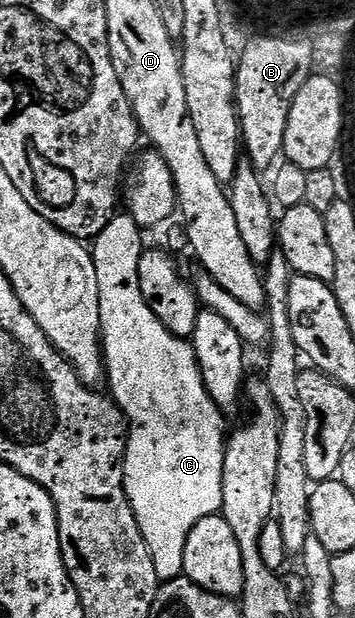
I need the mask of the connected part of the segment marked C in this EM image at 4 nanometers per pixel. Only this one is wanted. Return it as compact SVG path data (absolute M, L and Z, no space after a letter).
M118 213L114 215L111 221L107 221L107 229L103 229L103 233L99 233L99 237L92 240L91 250L95 261L95 278L99 281L99 317L101 318L101 337L105 361L104 374L107 376L107 383L109 379L110 389L108 388L108 390L111 392L111 398L124 413L129 429L129 444L125 450L125 492L127 493L127 501L135 513L135 521L143 533L143 541L147 541L151 561L155 561L157 578L164 581L179 579L184 576L183 553L187 549L187 537L191 537L191 529L195 529L195 525L199 525L199 521L203 521L203 517L211 517L221 510L223 505L223 461L225 460L225 448L227 446L227 430L225 431L226 416L207 393L207 385L203 385L203 373L199 369L199 361L193 352L192 342L189 339L180 339L179 336L171 334L167 325L163 325L163 321L159 321L159 317L155 317L155 313L151 313L151 305L147 305L147 301L143 297L143 289L139 289L139 261L143 254L141 235L143 235L143 229L134 221L132 215Z

